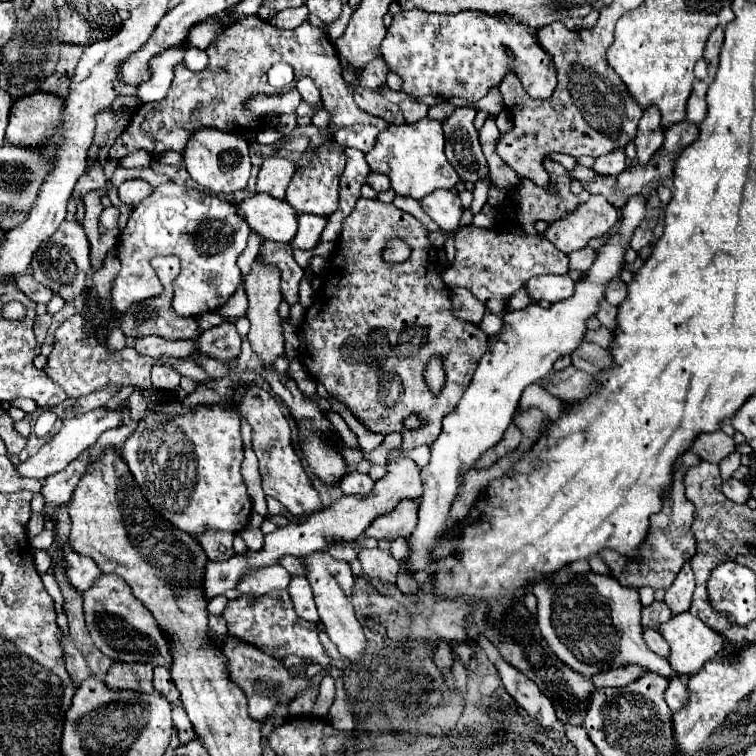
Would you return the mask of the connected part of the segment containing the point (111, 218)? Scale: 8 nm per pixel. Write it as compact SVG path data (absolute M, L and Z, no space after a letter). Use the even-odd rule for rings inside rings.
M110 206L100 214L100 226L104 230L116 230L118 228L118 208Z

